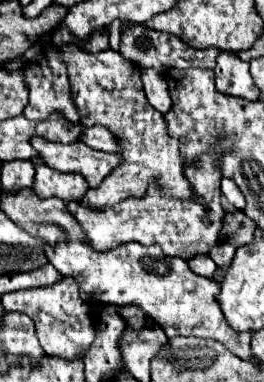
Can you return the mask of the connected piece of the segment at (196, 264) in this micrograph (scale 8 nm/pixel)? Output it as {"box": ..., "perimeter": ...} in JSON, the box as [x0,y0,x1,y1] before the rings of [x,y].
{"box":[188,255,217,278],"perimeter":[[[209,255],[197,256],[197,258],[191,258],[188,261],[189,268],[195,272],[195,274],[201,274],[205,278],[211,278],[217,270],[217,264],[209,258]]]}

